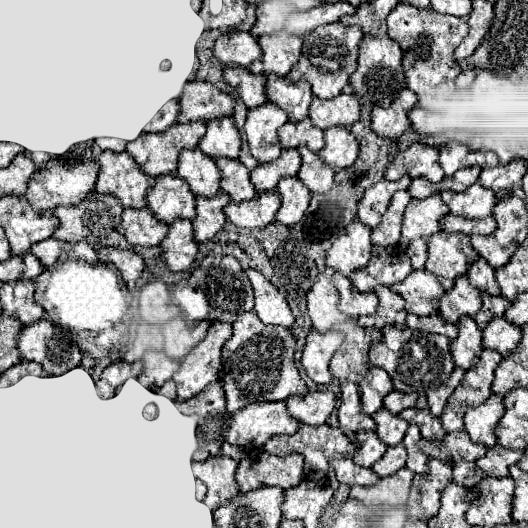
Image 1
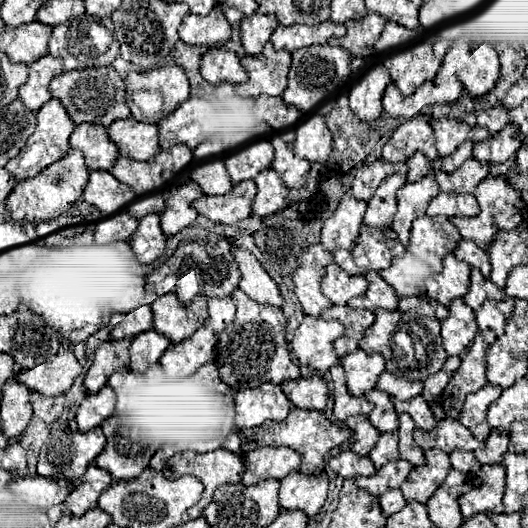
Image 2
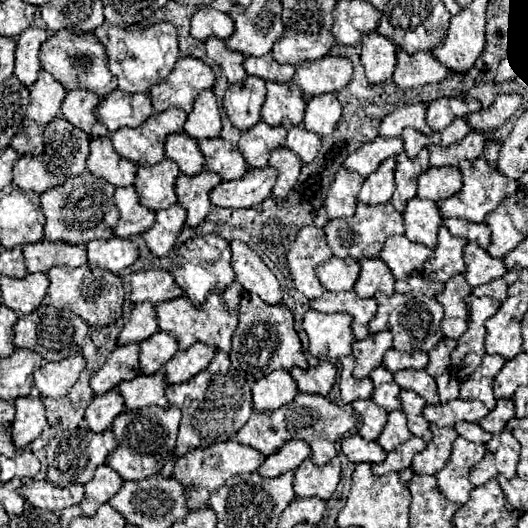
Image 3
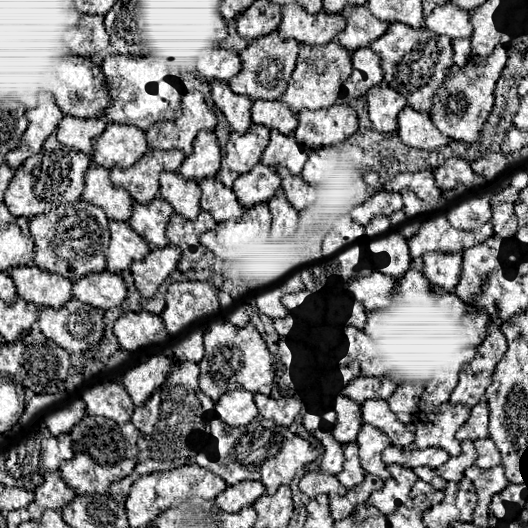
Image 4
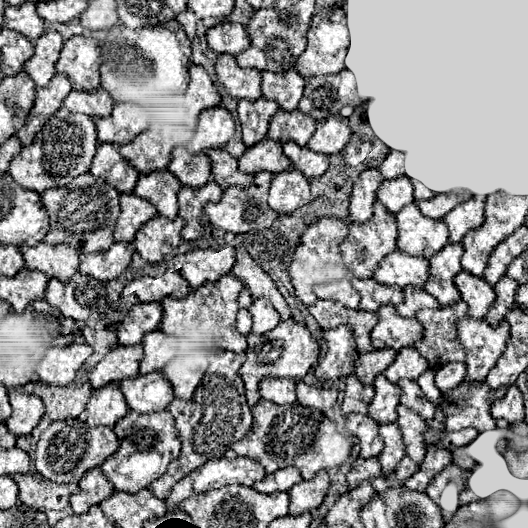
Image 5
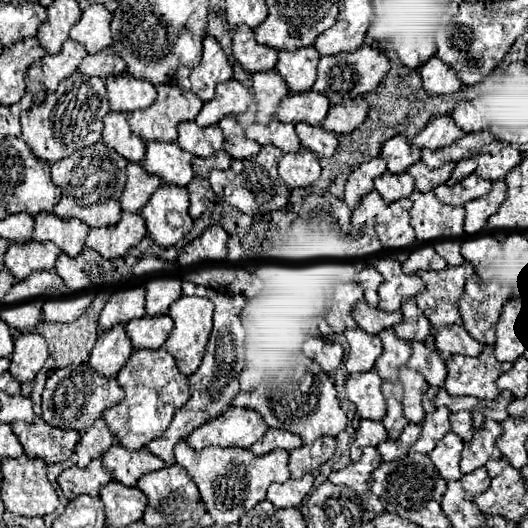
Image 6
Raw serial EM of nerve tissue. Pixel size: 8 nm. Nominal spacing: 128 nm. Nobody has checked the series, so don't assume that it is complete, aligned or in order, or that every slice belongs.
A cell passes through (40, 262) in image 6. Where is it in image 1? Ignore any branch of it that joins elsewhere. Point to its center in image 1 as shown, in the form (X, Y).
(17, 298)

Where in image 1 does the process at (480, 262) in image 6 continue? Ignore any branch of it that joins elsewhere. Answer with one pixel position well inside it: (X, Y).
(493, 307)

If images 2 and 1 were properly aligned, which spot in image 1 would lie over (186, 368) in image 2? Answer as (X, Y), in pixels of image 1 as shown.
(193, 383)

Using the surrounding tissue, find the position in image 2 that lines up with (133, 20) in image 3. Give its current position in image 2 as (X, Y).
(144, 54)

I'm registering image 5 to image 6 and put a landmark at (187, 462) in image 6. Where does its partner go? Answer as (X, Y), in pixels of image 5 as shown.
(184, 507)

